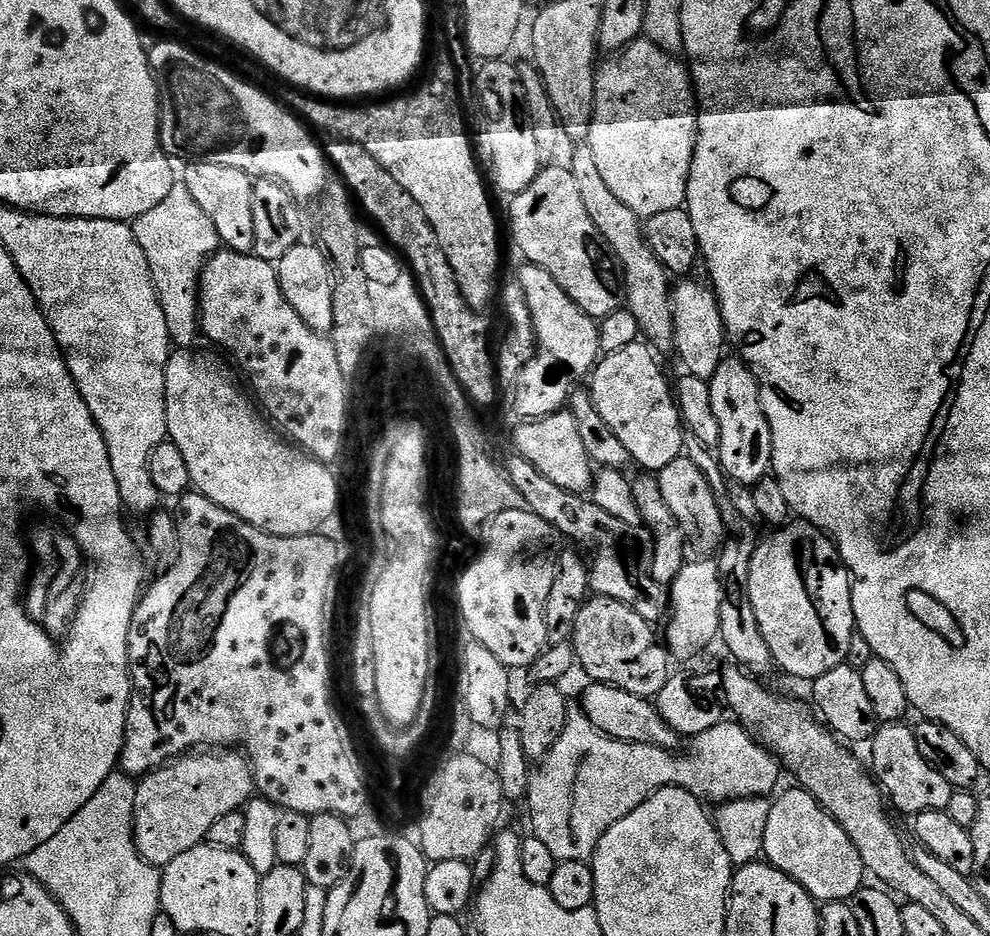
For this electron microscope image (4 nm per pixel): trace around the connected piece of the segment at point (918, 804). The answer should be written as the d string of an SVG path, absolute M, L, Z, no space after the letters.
M897 722L877 727L876 734L870 741L870 747L872 747L871 771L895 811L897 808L898 811L905 812L908 818L914 818L923 812L945 811L950 806L954 789L950 786L950 782L946 782L946 778L942 778L942 774L938 774L938 770L934 770L934 766L930 766L930 762L926 762L926 758L922 758L922 750L918 750L916 733L906 725L907 723Z

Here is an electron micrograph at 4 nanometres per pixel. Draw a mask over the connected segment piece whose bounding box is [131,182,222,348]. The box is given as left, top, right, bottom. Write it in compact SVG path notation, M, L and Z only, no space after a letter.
M177 182L154 210L131 221L131 225L138 246L142 246L142 254L146 254L146 262L150 262L150 274L162 314L166 314L166 330L173 345L193 347L200 332L200 275L204 273L208 259L222 248L214 222L210 222L202 206L194 202L190 190Z

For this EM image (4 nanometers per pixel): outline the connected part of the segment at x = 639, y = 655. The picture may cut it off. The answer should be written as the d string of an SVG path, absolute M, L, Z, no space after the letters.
M593 595L580 605L578 622L574 622L571 643L575 663L598 684L613 684L625 688L630 694L654 698L666 686L670 675L668 669L669 649L656 641L653 625L648 624L626 602L614 602L614 598Z

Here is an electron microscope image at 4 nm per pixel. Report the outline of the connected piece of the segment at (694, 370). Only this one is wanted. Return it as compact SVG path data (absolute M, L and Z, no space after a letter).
M693 278L681 279L680 285L671 289L672 313L674 314L674 345L675 355L680 355L684 363L683 371L689 376L697 376L709 381L718 370L718 366L726 359L724 344L726 345L726 333L720 307L716 301L716 293L707 283L699 284Z

